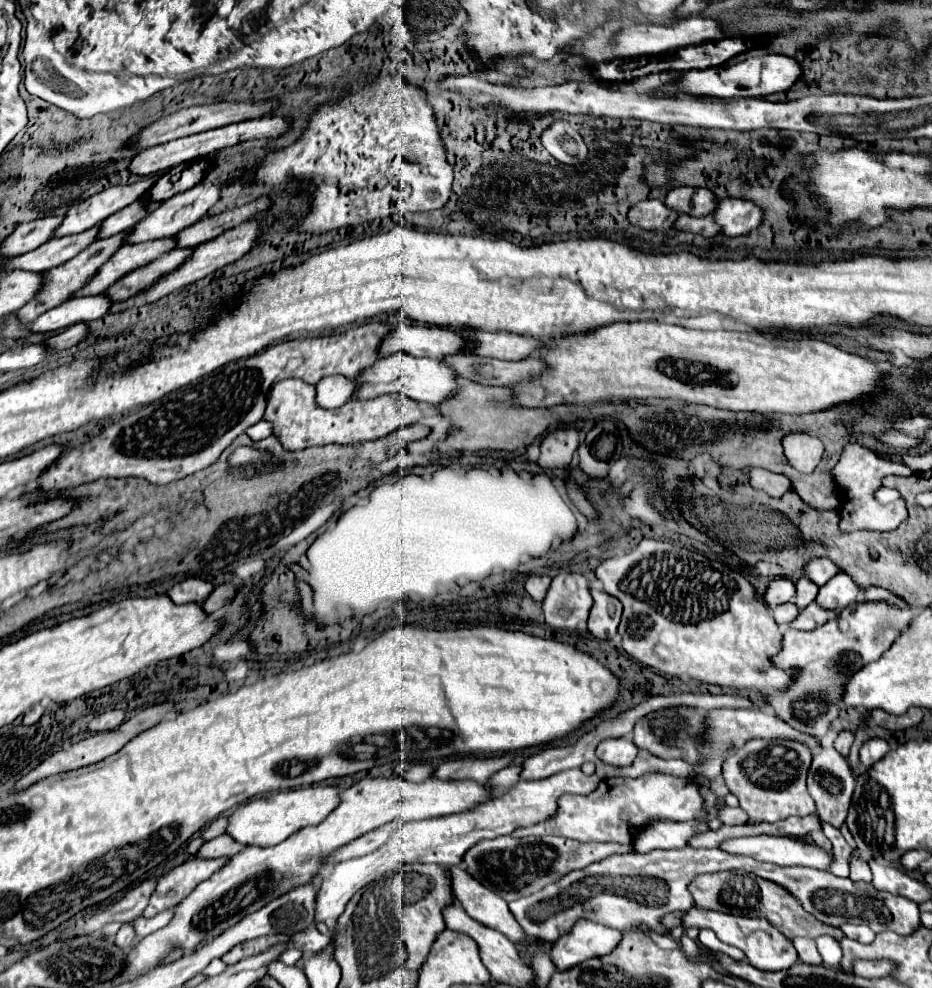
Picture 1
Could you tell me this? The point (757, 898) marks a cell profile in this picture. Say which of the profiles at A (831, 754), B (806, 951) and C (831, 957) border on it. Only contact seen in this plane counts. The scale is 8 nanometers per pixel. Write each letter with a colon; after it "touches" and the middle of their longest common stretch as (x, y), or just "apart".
A: apart
B: touches (803, 936)
C: touches (828, 935)

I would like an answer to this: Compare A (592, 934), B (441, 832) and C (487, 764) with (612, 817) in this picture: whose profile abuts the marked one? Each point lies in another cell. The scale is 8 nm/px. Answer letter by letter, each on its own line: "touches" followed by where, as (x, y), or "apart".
A: apart
B: touches (557, 809)
C: apart

